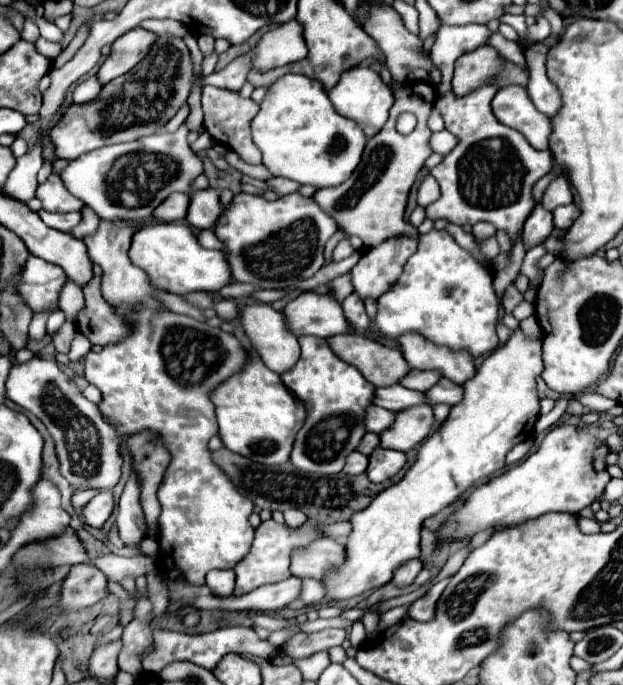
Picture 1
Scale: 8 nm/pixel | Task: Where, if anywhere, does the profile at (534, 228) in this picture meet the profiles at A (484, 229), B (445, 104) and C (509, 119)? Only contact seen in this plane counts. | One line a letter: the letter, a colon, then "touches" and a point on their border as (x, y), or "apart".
A: apart
B: touches (526, 218)
C: apart

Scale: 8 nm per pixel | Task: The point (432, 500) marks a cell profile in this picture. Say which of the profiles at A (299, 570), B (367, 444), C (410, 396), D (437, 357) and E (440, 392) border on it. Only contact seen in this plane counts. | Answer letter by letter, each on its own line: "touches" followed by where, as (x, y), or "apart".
A: touches (339, 564)
B: apart
C: apart
D: touches (470, 378)
E: touches (461, 398)

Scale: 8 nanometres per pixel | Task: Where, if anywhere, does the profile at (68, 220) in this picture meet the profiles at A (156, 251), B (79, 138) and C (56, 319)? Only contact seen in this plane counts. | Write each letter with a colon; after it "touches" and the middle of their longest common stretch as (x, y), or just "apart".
A: apart
B: apart
C: apart

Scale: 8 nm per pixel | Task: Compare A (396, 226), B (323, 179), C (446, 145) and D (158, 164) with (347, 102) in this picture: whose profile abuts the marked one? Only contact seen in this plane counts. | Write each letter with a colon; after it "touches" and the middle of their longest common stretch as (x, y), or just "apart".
A: touches (388, 113)
B: touches (346, 117)
C: apart
D: apart

